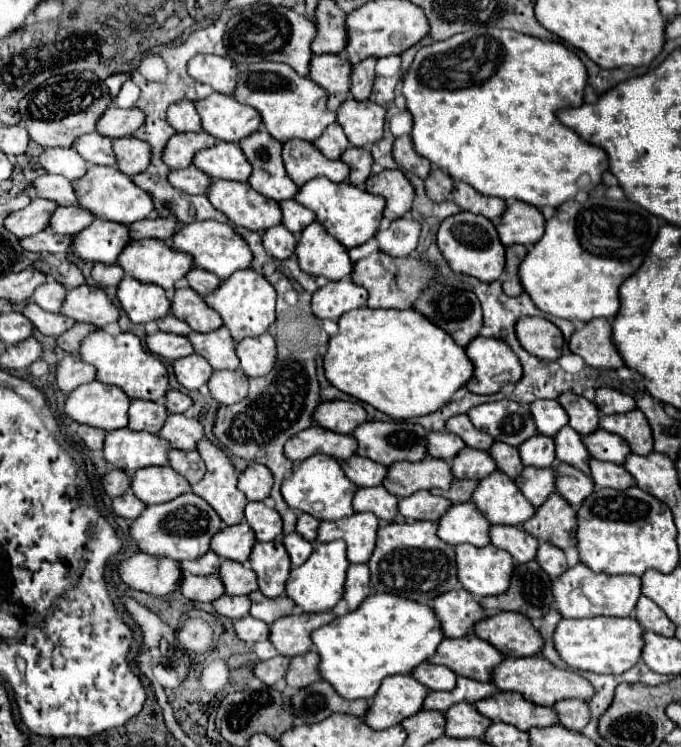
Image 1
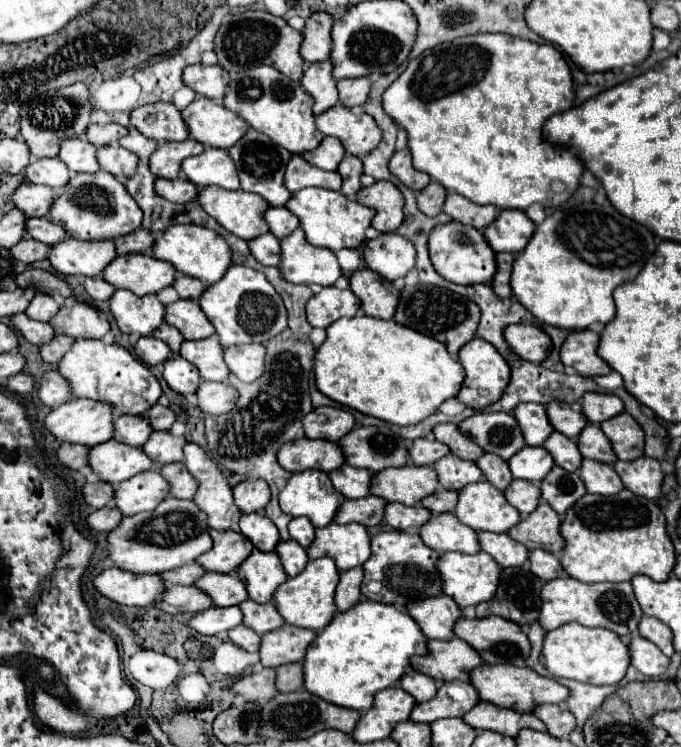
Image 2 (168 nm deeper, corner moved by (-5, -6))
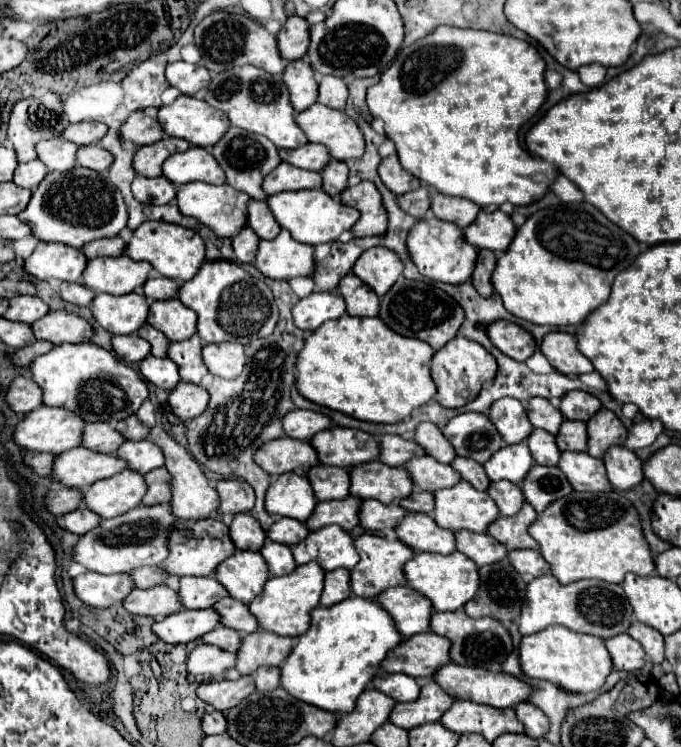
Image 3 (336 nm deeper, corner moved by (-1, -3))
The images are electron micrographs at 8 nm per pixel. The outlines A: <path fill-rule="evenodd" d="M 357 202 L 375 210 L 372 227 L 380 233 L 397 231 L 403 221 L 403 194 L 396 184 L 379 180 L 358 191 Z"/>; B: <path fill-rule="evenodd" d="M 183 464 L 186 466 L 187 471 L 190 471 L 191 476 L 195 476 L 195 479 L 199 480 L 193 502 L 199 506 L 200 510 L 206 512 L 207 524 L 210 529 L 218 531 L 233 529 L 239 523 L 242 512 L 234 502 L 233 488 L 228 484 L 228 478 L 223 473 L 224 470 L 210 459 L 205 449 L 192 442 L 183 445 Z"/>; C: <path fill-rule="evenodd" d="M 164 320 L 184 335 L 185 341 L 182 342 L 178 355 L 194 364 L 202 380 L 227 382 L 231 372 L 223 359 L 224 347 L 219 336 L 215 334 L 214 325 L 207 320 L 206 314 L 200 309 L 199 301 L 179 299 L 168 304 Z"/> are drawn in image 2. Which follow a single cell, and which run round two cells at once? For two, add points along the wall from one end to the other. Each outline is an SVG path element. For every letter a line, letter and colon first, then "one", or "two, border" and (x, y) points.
A: one
B: one
C: two, border (214, 334), (201, 339), (185, 340)

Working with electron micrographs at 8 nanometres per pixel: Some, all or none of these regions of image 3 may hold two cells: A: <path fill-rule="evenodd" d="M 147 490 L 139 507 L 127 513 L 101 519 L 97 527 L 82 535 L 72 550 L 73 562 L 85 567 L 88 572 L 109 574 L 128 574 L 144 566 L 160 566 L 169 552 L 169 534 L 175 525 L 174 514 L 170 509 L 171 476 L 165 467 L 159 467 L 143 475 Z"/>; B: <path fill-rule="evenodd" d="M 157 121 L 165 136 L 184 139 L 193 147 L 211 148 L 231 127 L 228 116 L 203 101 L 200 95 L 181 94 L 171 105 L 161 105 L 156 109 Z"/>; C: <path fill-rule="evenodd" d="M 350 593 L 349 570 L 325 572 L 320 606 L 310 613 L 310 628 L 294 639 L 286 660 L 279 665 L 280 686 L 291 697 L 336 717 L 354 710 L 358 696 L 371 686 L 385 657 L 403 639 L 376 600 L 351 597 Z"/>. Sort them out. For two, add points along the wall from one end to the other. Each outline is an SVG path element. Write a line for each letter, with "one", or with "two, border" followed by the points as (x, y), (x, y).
A: two, border (140, 504), (150, 505), (163, 502), (168, 504)
B: one
C: two, border (351, 597), (339, 600), (330, 606), (320, 605)

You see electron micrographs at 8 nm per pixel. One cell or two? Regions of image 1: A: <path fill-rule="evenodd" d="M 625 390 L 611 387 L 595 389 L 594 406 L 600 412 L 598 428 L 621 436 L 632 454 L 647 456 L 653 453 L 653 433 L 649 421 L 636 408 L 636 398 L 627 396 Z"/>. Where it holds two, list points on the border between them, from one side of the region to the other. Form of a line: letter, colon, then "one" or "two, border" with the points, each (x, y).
A: two, border (635, 409), (622, 413), (600, 415)

